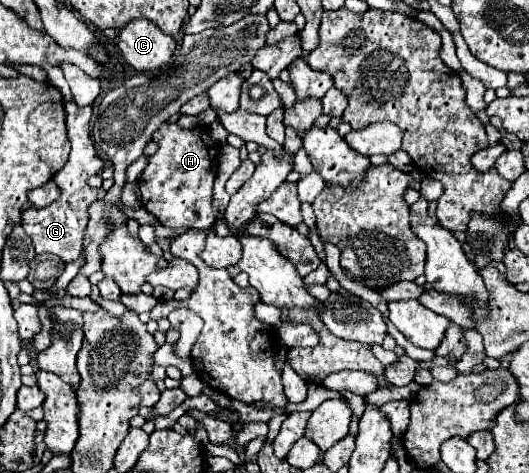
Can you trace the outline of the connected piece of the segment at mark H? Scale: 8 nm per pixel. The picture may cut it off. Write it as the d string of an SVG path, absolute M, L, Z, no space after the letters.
M163 123L153 133L153 141L159 145L159 149L149 157L149 163L137 181L143 207L165 227L207 231L215 223L211 201L219 153L217 143L209 135L209 129L183 129L177 123Z

